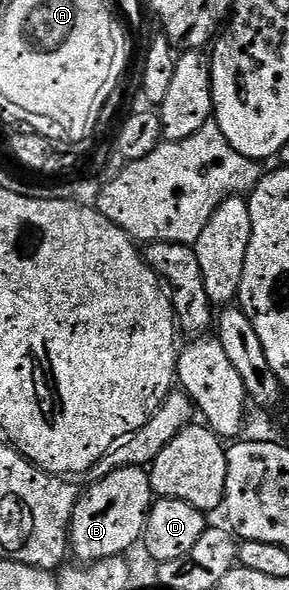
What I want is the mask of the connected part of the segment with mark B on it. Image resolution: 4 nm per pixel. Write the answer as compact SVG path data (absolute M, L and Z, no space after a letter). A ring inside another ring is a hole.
M119 467L108 475L99 476L96 484L88 492L81 494L72 511L72 525L70 528L70 551L77 555L81 564L97 563L115 555L124 555L131 547L137 546L144 538L144 526L154 502L152 477L142 467Z

